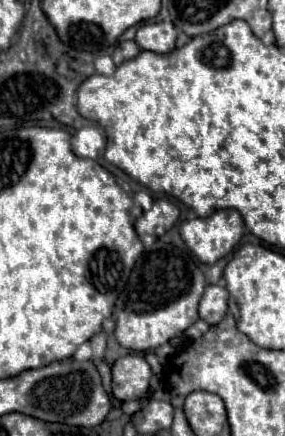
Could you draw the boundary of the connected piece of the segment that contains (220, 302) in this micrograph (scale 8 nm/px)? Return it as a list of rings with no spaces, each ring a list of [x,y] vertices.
[[[208,286],[200,300],[200,318],[210,326],[222,322],[228,312],[228,290],[224,286]]]

